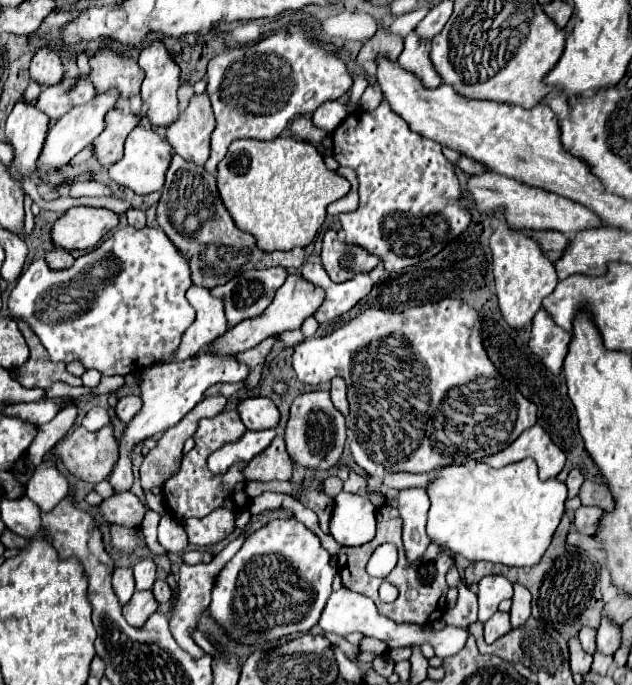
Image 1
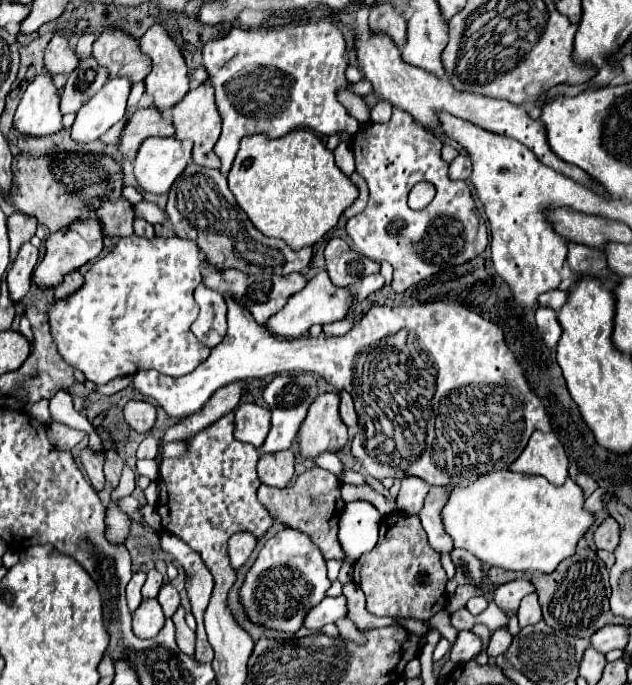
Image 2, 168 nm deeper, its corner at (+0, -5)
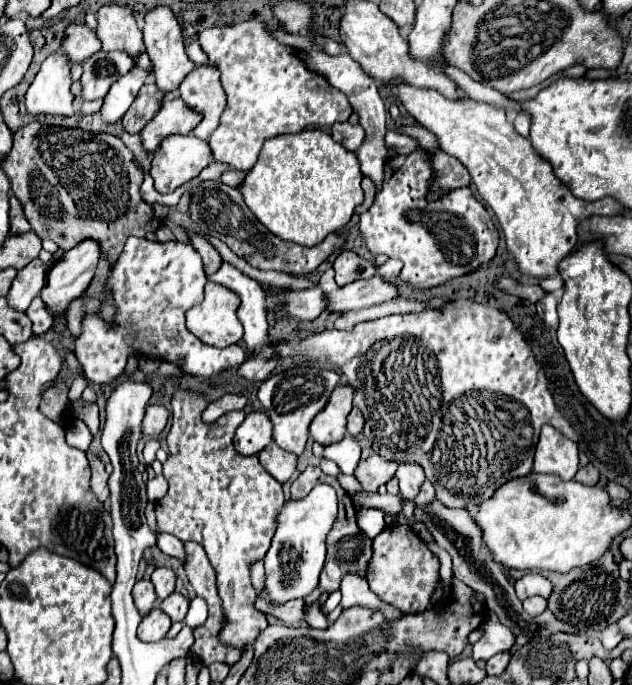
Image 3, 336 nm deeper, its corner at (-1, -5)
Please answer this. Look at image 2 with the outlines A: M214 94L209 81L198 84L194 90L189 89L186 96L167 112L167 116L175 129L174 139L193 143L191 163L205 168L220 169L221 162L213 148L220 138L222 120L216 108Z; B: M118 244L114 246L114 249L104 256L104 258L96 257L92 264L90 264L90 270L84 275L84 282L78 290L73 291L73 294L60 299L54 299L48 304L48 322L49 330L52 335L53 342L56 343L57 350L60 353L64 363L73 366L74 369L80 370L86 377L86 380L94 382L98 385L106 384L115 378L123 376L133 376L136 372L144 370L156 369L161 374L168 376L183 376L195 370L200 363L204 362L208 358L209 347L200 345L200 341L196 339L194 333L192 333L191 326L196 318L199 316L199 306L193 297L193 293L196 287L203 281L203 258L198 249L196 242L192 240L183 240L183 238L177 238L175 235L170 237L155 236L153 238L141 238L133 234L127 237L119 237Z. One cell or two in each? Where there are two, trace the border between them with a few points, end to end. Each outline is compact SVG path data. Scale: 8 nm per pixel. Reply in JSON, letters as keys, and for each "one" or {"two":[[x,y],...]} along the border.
{"A":"one","B":"one"}

